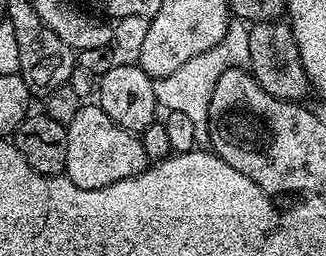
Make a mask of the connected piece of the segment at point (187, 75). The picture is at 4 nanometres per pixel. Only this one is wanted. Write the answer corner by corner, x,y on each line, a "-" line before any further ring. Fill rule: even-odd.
240,20
230,21
227,32
215,48
207,48
207,52
199,52
199,56
191,56
183,68
171,72
171,76
163,76
153,83
158,107
166,111
184,112
195,124
195,136
198,140
209,136
209,101
211,92
219,80
219,76
228,70
245,68
249,65
249,26

